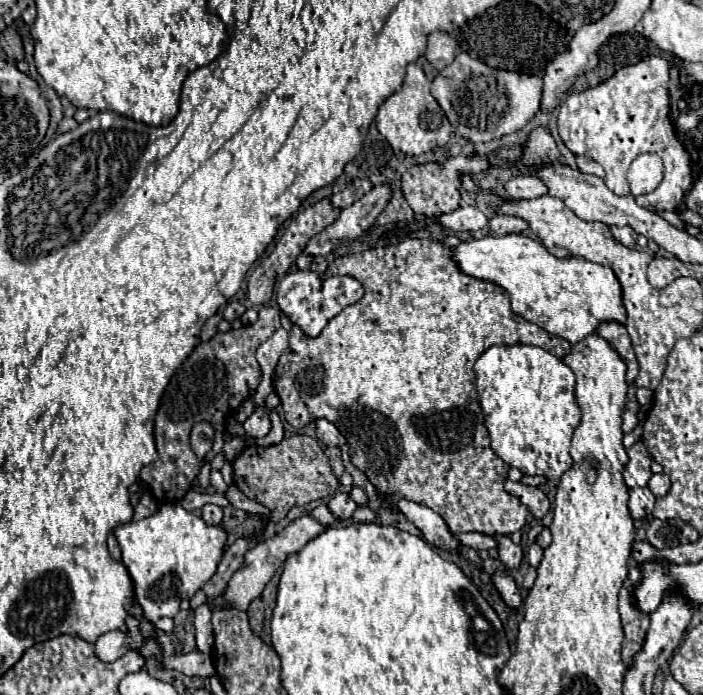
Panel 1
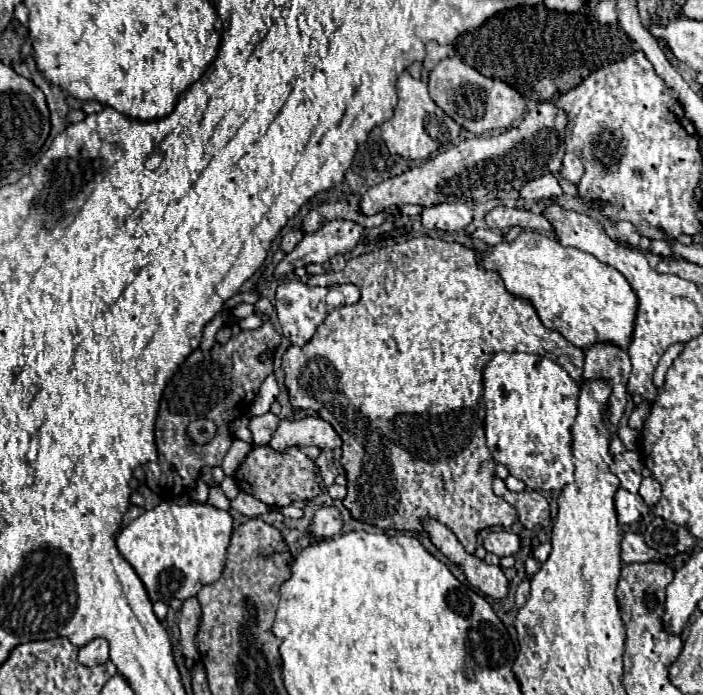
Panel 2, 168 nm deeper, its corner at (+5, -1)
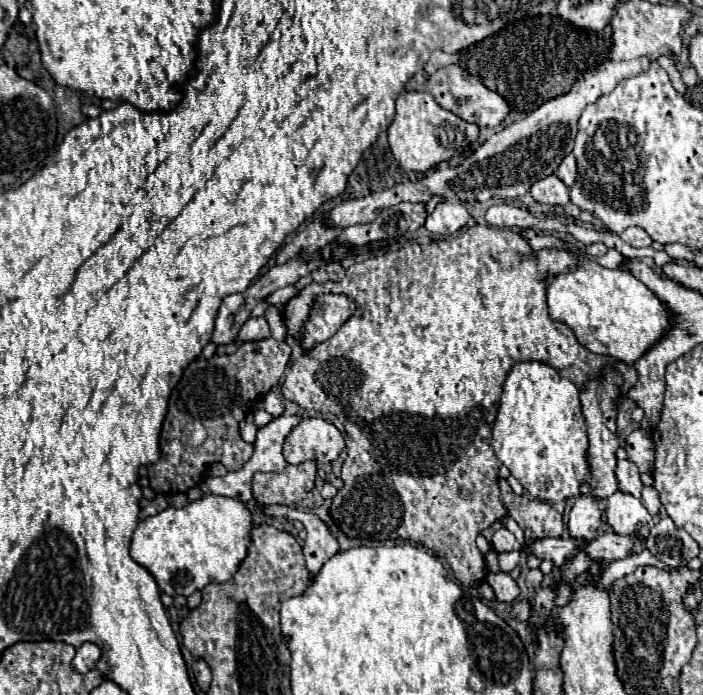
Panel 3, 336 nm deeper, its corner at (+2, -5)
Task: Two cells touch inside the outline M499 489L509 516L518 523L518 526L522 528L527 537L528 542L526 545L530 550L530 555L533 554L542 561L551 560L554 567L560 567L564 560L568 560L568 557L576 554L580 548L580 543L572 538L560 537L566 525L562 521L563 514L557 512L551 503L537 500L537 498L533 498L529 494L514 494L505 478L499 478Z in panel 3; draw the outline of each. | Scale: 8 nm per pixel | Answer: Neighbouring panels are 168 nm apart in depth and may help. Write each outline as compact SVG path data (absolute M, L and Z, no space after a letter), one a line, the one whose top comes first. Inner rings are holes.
M499 478L499 489L509 516L522 528L528 541L562 535L566 527L563 514L557 512L551 503L529 494L514 494L505 478Z
M548 537L539 540L528 541L528 550L540 560L551 560L554 567L560 567L564 560L574 556L580 548L579 541L572 538Z

